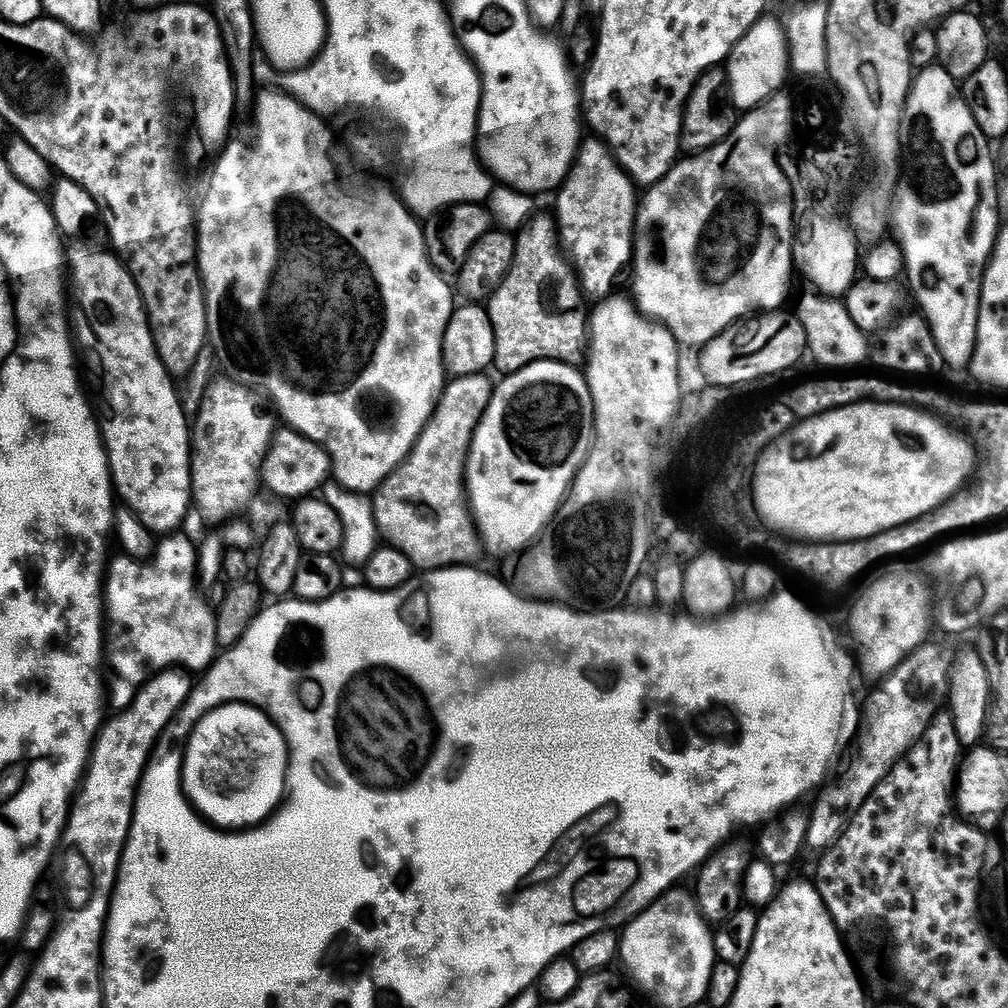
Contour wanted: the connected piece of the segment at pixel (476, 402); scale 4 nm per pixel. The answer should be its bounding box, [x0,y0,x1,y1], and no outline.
[371,374,494,572]

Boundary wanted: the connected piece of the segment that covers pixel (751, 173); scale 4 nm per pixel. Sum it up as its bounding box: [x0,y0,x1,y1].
[634,106,794,350]

